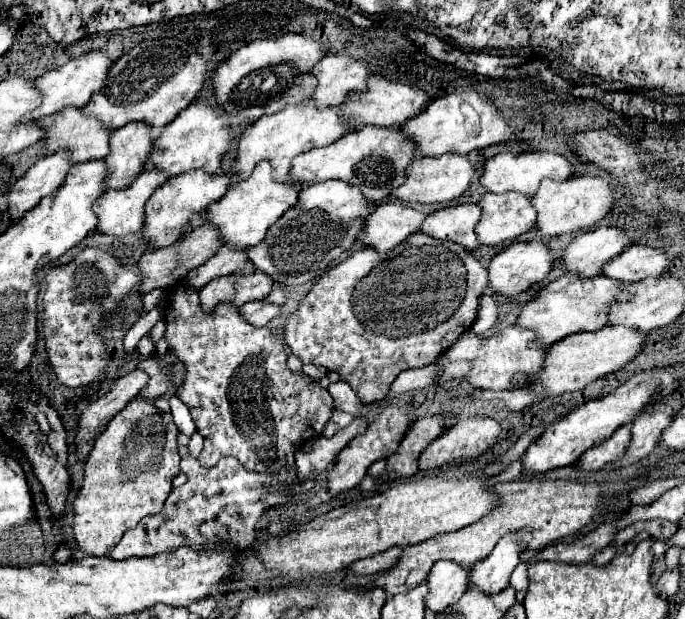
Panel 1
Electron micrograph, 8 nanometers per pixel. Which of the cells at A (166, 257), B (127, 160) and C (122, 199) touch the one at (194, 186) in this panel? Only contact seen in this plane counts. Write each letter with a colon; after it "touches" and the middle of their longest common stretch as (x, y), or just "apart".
A: touches (163, 247)
B: apart
C: touches (145, 204)

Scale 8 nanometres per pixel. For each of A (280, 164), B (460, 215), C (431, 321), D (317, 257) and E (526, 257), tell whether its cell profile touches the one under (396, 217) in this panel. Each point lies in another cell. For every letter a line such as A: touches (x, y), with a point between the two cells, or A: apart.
A: apart
B: touches (421, 223)
C: touches (392, 248)
D: touches (363, 227)
E: apart

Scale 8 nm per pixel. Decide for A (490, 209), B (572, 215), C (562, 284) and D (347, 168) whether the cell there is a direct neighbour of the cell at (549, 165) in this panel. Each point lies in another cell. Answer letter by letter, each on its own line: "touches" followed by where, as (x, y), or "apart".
A: touches (508, 192)
B: touches (553, 180)
C: apart
D: apart

